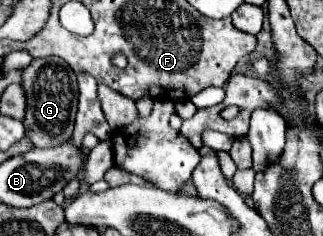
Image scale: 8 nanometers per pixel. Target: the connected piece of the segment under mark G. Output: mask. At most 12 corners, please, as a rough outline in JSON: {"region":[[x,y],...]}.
{"region":[[59,56],[21,72],[25,130],[37,148],[65,142],[77,76]]}

